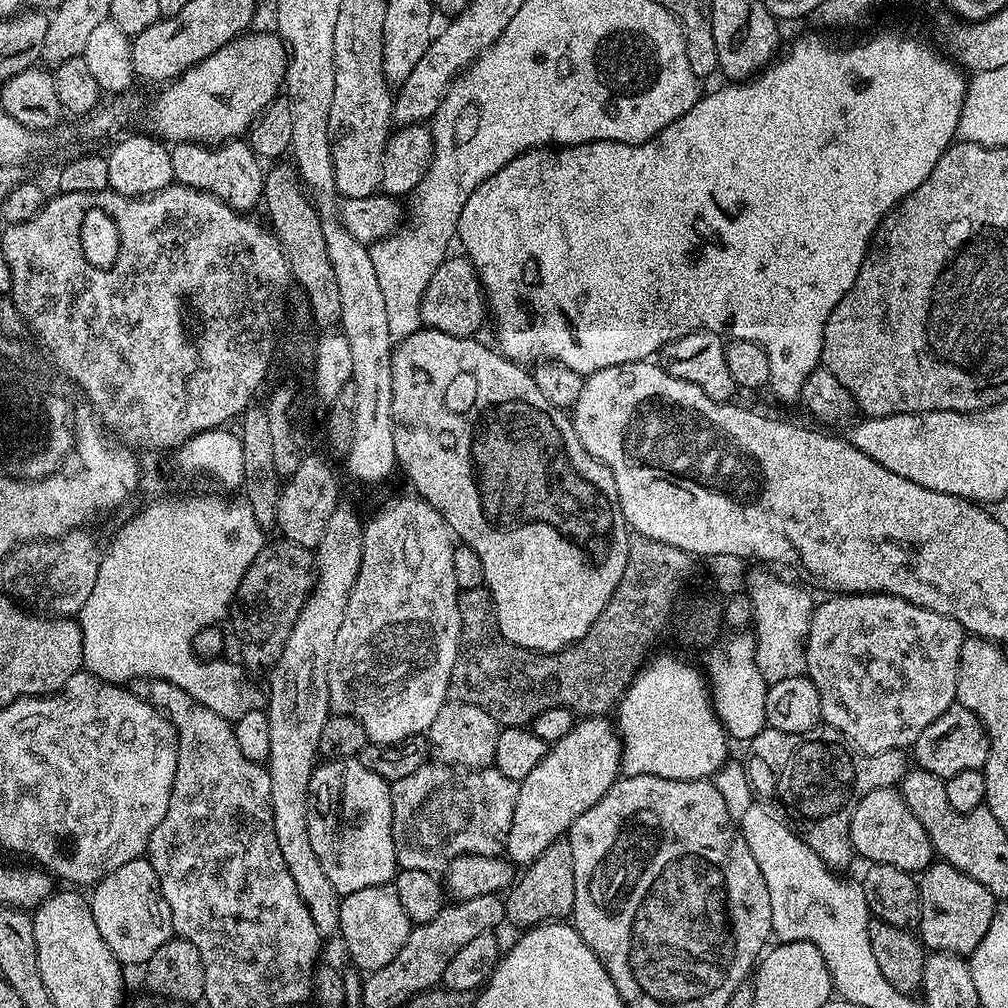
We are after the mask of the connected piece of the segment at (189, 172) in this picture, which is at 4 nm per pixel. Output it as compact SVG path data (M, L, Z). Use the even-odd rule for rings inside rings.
M243 139L229 140L219 146L191 142L177 144L171 149L171 153L175 183L214 194L242 214L251 213L251 208L263 201L265 169L256 151Z

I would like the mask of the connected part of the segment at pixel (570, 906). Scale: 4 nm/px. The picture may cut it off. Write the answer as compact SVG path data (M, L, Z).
M561 838L546 846L546 850L542 850L542 854L538 854L538 858L521 872L524 873L515 877L512 887L503 897L504 915L509 925L512 923L519 930L527 930L537 928L539 924L564 922L571 917L574 910L574 850L570 850L567 839Z

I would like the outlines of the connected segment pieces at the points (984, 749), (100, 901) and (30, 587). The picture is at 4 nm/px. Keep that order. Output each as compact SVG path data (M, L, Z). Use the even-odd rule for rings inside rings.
M954 703L938 718L934 718L934 722L930 722L930 726L922 730L922 734L918 734L910 752L914 757L915 767L946 781L954 774L962 774L962 770L983 769L988 753L988 739L979 718L970 710Z
M147 858L126 862L102 877L91 889L90 903L98 934L102 934L102 942L110 946L114 958L121 965L143 966L158 946L173 939L172 911L170 906L166 906L158 874L154 874L154 866Z
M69 530L58 540L27 541L13 548L3 561L7 591L17 601L49 618L79 617L86 598L94 590L101 555L101 545L96 545L88 530Z

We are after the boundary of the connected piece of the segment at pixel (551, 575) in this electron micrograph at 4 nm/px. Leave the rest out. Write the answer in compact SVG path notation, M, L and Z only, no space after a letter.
M421 326L417 332L410 334L407 338L399 341L392 349L392 417L394 418L394 454L399 471L404 471L408 475L408 480L413 484L415 495L421 500L425 500L430 506L434 506L434 510L438 510L438 514L445 522L448 523L448 530L453 537L461 545L471 548L478 558L481 559L482 570L484 571L484 584L488 593L492 595L492 606L496 621L496 629L499 630L504 639L510 641L515 648L525 648L531 652L561 652L563 648L568 648L572 644L576 644L590 630L590 626L594 626L594 622L598 622L598 614L602 614L602 610L606 610L606 602L610 602L610 598L614 594L614 590L618 590L618 582L622 582L622 570L626 570L626 558L628 557L628 541L630 539L630 529L624 515L620 509L618 502L618 486L614 482L614 474L601 462L595 460L586 450L586 446L582 446L582 442L578 438L578 434L574 430L569 413L563 408L555 408L550 406L550 402L546 402L542 390L538 390L538 386L534 382L531 371L523 363L515 360L509 360L503 352L487 348L484 344L479 344L476 338L458 338L450 334L442 334L442 330L434 330Z

